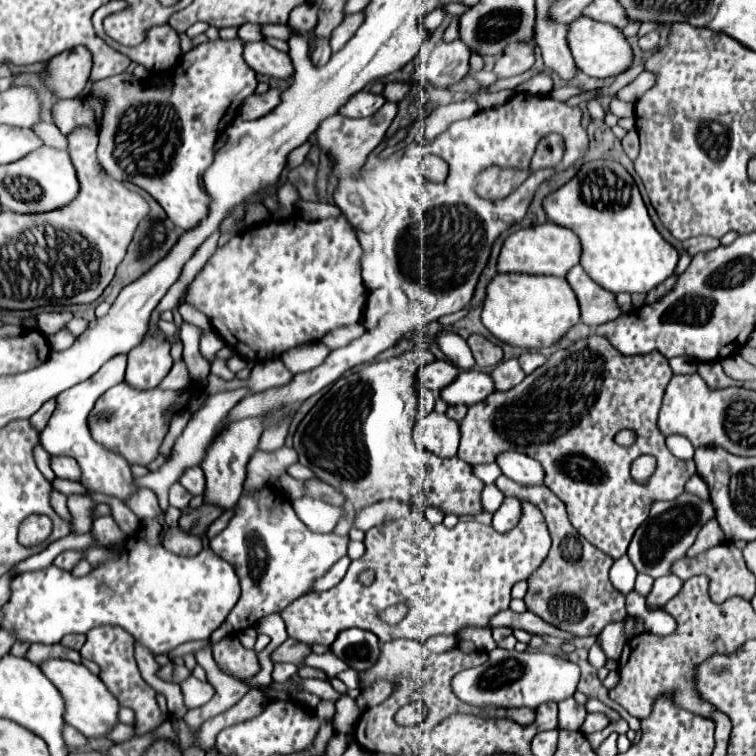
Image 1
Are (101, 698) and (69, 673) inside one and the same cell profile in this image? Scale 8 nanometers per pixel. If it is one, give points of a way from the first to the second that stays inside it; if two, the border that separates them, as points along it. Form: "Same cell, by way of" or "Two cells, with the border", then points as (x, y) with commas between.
Same cell, by way of (100, 704)

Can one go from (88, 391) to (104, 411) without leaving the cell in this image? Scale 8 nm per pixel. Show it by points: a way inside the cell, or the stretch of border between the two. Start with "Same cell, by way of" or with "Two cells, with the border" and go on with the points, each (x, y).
Two cells, with the border (118, 384), (113, 386), (112, 389), (107, 390), (97, 400), (95, 407), (89, 414), (88, 427), (93, 437)

